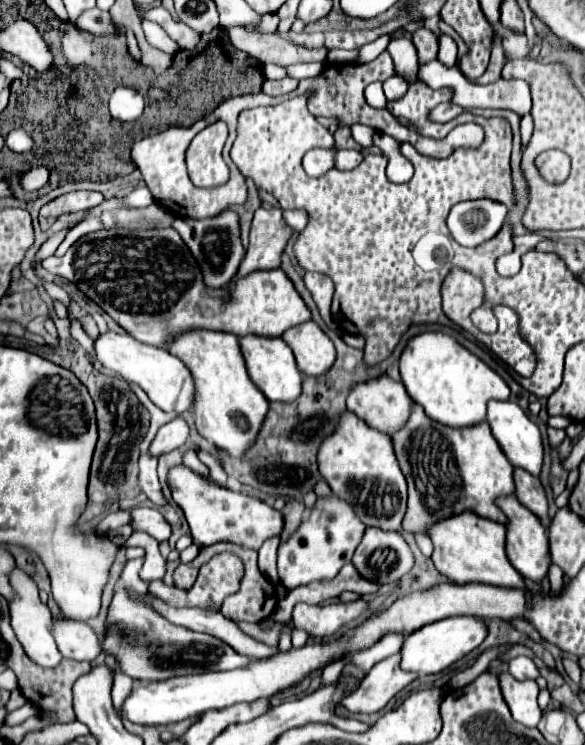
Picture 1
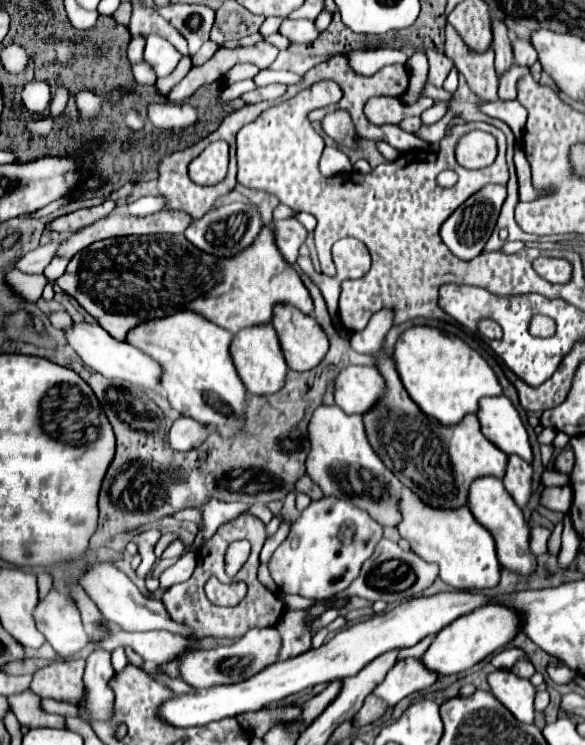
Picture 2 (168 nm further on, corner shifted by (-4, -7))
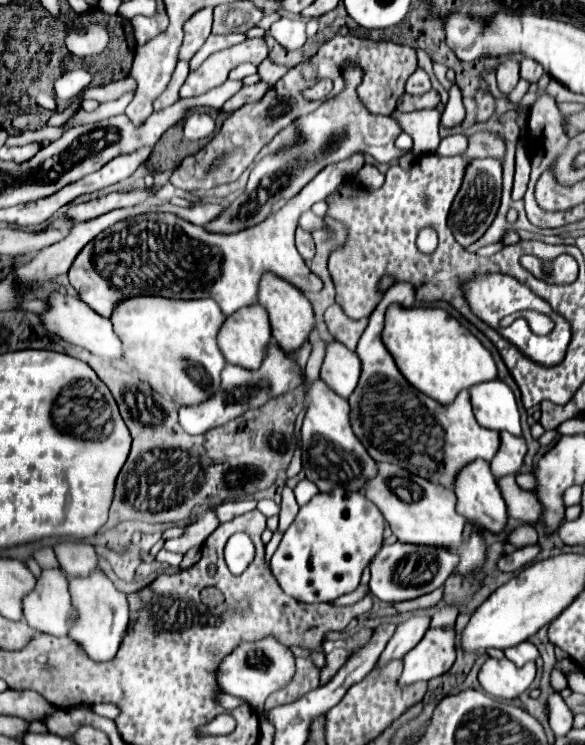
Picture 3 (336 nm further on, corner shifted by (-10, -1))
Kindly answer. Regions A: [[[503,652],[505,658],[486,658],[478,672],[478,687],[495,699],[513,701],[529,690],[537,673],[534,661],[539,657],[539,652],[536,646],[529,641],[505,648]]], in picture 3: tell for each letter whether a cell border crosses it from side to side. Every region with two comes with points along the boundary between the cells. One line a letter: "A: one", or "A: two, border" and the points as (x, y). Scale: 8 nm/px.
A: two, border (505, 658), (519, 666), (527, 661), (533, 661)

